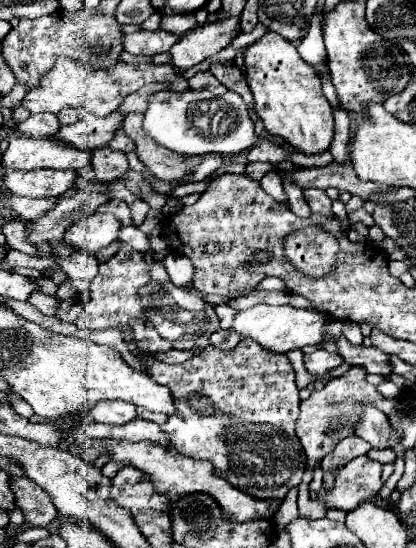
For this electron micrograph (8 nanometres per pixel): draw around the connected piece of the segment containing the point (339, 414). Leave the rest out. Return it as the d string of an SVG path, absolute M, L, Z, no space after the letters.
M352 366L344 376L326 382L326 386L322 388L322 394L318 394L318 396L320 396L318 402L314 400L314 394L310 394L308 402L300 402L300 418L296 422L296 436L300 438L300 442L304 446L304 452L306 452L306 458L308 458L306 468L310 472L316 470L316 462L312 458L326 456L340 442L340 438L352 436L354 424L360 416L360 412L356 412L358 404L378 406L388 416L400 410L400 404L396 404L396 400L382 398L376 392L376 388L366 382L366 370L362 366Z

